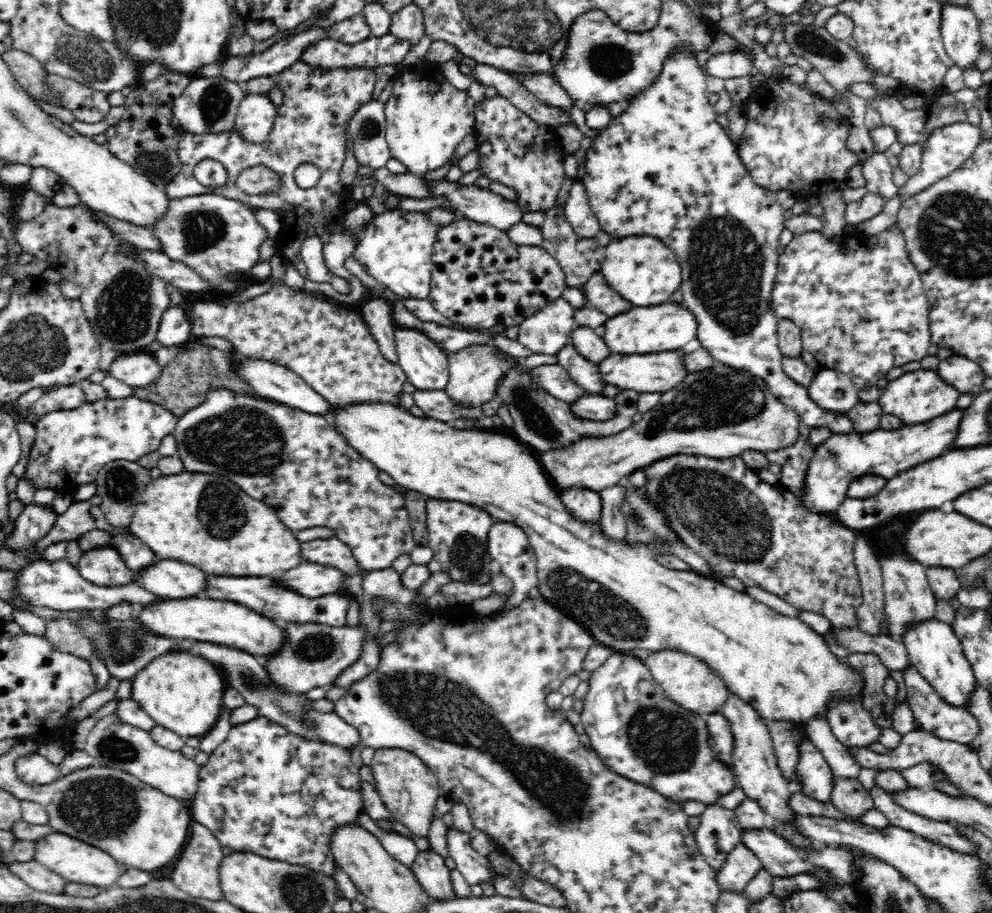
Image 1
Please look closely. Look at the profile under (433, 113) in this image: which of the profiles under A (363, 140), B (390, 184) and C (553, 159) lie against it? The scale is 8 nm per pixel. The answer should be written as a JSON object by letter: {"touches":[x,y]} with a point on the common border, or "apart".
{"A":{"touches":[385,131]},"B":{"touches":[412,174]},"C":{"touches":[474,117]}}

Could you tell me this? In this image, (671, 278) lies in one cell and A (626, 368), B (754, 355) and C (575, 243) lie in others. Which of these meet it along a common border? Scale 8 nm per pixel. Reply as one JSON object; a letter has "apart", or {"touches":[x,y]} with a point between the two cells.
{"A":"apart","B":{"touches":[663,244]},"C":{"touches":[602,259]}}

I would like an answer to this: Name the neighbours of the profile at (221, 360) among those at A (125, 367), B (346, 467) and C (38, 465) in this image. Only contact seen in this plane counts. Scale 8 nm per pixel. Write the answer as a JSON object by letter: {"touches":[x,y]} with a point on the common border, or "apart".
{"A":{"touches":[151,383]},"B":{"touches":[211,389]},"C":{"touches":[156,403]}}

